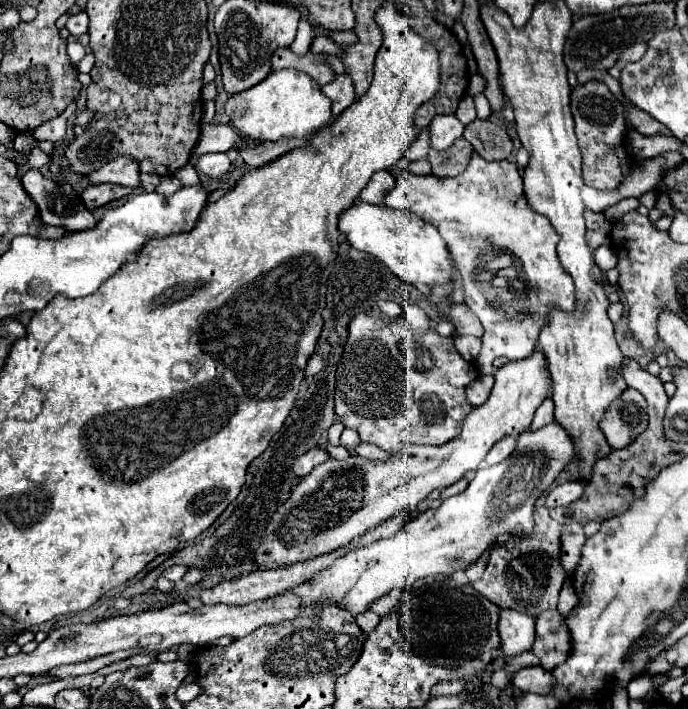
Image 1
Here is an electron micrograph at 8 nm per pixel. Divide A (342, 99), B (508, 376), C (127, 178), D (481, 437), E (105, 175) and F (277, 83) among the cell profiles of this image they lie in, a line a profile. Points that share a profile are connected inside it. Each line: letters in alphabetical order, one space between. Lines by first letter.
A
B D
C E
F

